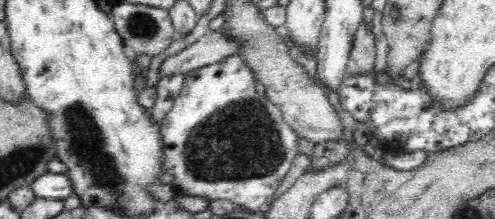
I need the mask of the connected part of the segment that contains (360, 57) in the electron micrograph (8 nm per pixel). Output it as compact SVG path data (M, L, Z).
M362 23L353 39L353 46L347 63L347 75L372 74L375 55L376 48L374 47L371 26L365 27Z

